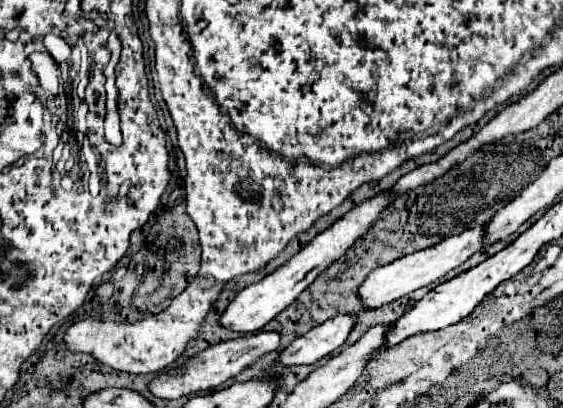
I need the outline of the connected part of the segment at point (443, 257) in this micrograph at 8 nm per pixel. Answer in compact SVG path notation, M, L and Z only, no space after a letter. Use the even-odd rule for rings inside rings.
M478 226L472 230L464 230L458 236L450 236L432 248L408 254L404 258L398 258L396 262L390 262L386 266L372 270L372 274L368 274L368 278L360 284L360 290L358 290L362 306L366 310L376 310L376 308L382 308L384 304L390 304L390 302L394 302L394 300L398 300L398 298L402 298L418 288L428 286L430 282L440 280L452 268L456 268L458 264L466 262L472 254L476 254L482 248L482 240L484 240L484 228Z

